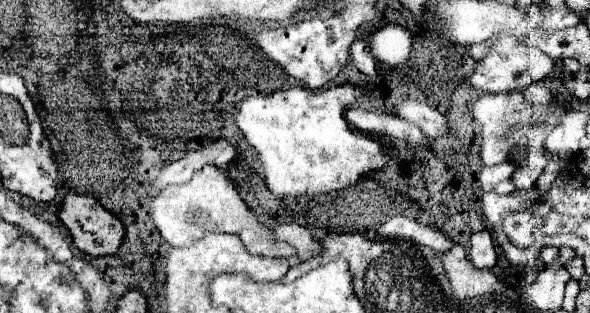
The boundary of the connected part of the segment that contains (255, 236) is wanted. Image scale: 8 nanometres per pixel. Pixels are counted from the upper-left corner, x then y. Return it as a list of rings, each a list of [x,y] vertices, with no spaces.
[[[205,166],[201,172],[197,172],[189,182],[179,184],[179,186],[169,186],[165,188],[153,202],[151,202],[151,218],[165,238],[167,244],[171,246],[187,246],[195,238],[201,238],[207,230],[219,228],[219,232],[225,234],[237,234],[241,236],[245,248],[251,254],[261,254],[261,256],[295,256],[295,248],[289,244],[277,242],[271,236],[271,228],[253,214],[253,210],[247,206],[243,196],[237,192],[233,180],[229,174],[225,174],[217,166]]]

